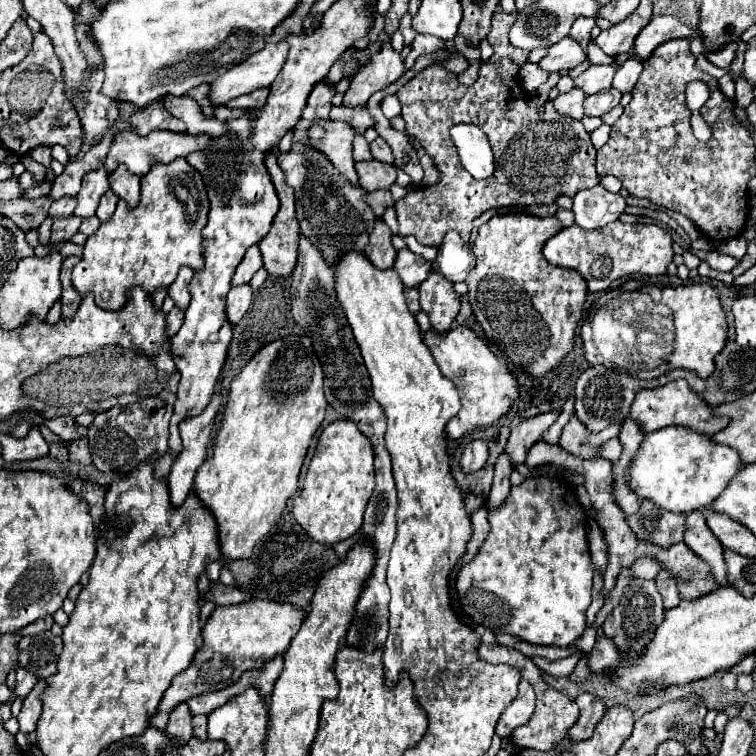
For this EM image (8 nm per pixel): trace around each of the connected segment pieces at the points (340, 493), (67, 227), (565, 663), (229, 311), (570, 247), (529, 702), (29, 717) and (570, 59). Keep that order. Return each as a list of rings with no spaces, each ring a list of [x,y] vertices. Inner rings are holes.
[[[334,421],[318,437],[304,487],[294,501],[294,517],[304,531],[324,545],[340,543],[356,535],[364,521],[364,509],[374,489],[374,449],[352,421]]]
[[[68,217],[68,219],[56,219],[52,225],[52,237],[50,237],[50,251],[56,249],[58,243],[62,241],[70,241],[72,235],[78,231],[80,227],[80,217]]]
[[[575,655],[554,662],[538,656],[533,657],[532,660],[543,672],[555,677],[564,677],[571,674],[576,667],[577,660],[576,658],[574,660],[573,656]]]
[[[240,285],[236,289],[230,289],[226,301],[226,317],[230,325],[238,325],[238,321],[244,317],[244,313],[250,307],[250,299],[252,299],[250,285]]]
[[[614,221],[598,231],[580,229],[576,223],[564,227],[560,233],[550,237],[544,245],[544,257],[556,267],[570,267],[576,269],[590,293],[606,291],[612,287],[614,281],[630,277],[630,275],[660,275],[666,271],[668,263],[674,257],[672,251],[672,237],[666,229],[656,225],[642,225],[642,223],[622,223]]]
[[[522,679],[520,687],[518,687],[518,697],[500,717],[500,721],[496,725],[496,733],[500,737],[510,737],[516,727],[528,723],[532,713],[534,713],[534,689],[532,689],[532,685],[528,685],[528,681]]]
[[[38,681],[38,685],[32,689],[30,697],[24,699],[22,711],[18,715],[18,723],[20,723],[22,733],[32,733],[36,729],[36,721],[38,721],[40,711],[42,711],[42,705],[40,705],[42,689],[44,689],[44,681]]]
[[[564,37],[560,43],[556,43],[548,49],[546,57],[538,63],[538,67],[548,73],[554,73],[554,71],[568,71],[568,69],[580,65],[582,61],[586,61],[582,47],[574,39]]]

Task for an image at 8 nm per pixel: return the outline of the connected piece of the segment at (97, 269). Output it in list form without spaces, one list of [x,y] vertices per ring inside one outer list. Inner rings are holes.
[[[176,159],[168,165],[156,163],[150,173],[142,177],[142,201],[136,209],[128,209],[124,201],[118,201],[116,213],[110,221],[102,223],[100,229],[86,239],[82,259],[72,269],[72,285],[80,297],[86,293],[94,293],[94,301],[98,307],[106,311],[118,311],[128,301],[128,291],[132,287],[142,287],[148,295],[152,295],[160,287],[170,287],[176,279],[180,267],[202,269],[202,229],[208,221],[208,197],[206,187],[200,173],[186,163],[186,159]]]

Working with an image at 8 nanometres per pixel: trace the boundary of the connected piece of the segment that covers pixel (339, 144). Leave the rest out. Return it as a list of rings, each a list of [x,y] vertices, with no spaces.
[[[300,119],[294,127],[294,137],[292,141],[308,141],[314,149],[320,149],[344,173],[344,177],[356,185],[358,175],[354,169],[354,159],[352,159],[352,139],[356,137],[356,131],[342,123],[342,121],[306,121]]]

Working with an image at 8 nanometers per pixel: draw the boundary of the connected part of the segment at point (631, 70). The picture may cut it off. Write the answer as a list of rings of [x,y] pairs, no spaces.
[[[628,59],[624,65],[620,65],[620,69],[614,75],[612,87],[618,89],[620,93],[630,93],[638,81],[642,73],[642,63],[638,59]]]

